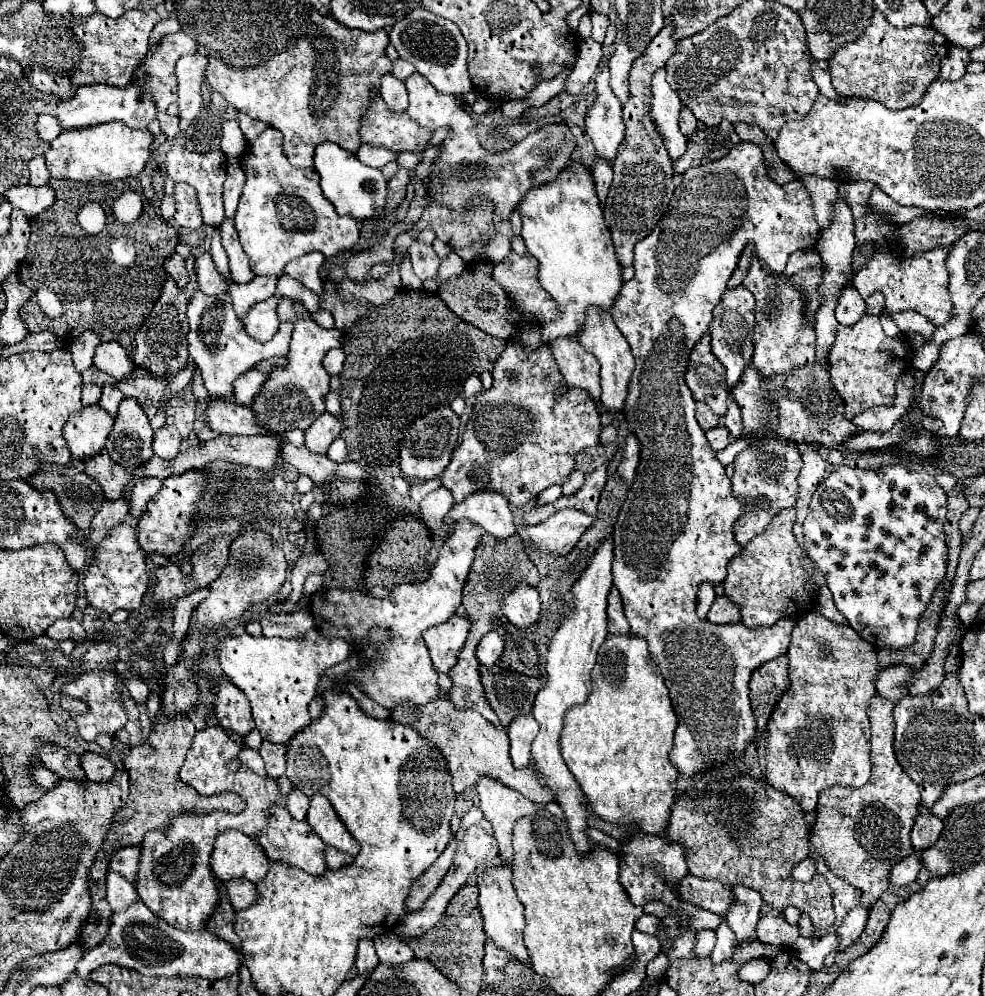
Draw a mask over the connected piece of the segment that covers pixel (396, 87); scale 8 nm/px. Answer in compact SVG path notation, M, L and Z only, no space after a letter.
M385 75L381 79L379 91L391 111L405 111L407 109L407 89L405 89L403 81L393 79L393 75Z

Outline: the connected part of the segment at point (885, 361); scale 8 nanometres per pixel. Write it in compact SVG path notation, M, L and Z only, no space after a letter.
M863 315L855 325L837 325L833 347L829 347L829 373L837 393L845 401L845 417L853 419L859 411L873 409L877 405L893 405L895 381L903 371L911 367L913 347L901 339L891 339L883 333L877 315Z

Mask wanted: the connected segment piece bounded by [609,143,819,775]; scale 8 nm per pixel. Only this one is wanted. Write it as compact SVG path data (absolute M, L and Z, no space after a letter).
M739 143L735 145L723 159L719 161L711 161L703 167L695 167L695 169L689 169L683 173L681 177L681 185L675 189L673 193L673 199L669 201L669 211L665 211L661 223L657 223L657 227L641 241L637 243L635 247L635 277L627 283L623 283L623 289L619 291L617 299L615 299L615 305L611 307L611 317L617 325L617 329L623 333L623 337L627 339L627 343L631 345L631 351L633 351L633 357L637 361L637 367L633 371L633 379L631 379L631 385L629 385L629 395L627 395L627 405L625 405L625 417L629 421L629 429L637 435L639 443L641 443L641 465L637 467L637 477L633 481L633 487L619 511L619 517L617 517L617 523L615 523L615 533L613 533L613 543L615 543L615 549L613 549L613 583L615 587L619 589L621 593L621 599L623 599L623 607L625 607L625 615L629 619L629 625L631 625L631 633L633 635L639 635L639 637L645 637L645 641L649 643L649 653L651 653L651 659L655 661L655 665L659 667L663 679L665 679L665 685L669 689L669 697L673 701L673 707L675 707L675 713L677 713L677 719L679 719L679 727L675 731L675 747L671 749L671 761L673 765L683 773L683 775L693 775L701 769L709 769L709 767L715 767L719 763L727 763L731 761L733 757L739 757L743 755L745 751L745 745L753 743L755 741L755 715L749 707L749 679L751 679L751 673L753 669L757 669L761 663L767 663L771 659L775 659L777 655L783 655L789 647L789 639L791 639L791 631L795 627L795 619L789 617L785 621L777 621L775 625L771 627L755 627L755 629L747 629L745 625L737 623L737 625L713 625L705 619L699 619L697 613L695 613L695 593L699 589L699 583L701 581L709 581L713 586L722 582L727 575L727 565L729 561L741 551L741 545L735 541L735 533L733 533L733 525L737 523L737 519L741 515L747 513L747 507L759 507L759 509L769 509L769 501L767 499L757 499L753 505L751 503L743 503L739 501L733 491L731 491L731 479L727 477L725 473L725 467L715 459L713 455L713 449L709 447L707 443L707 437L703 433L703 429L699 427L697 419L695 419L695 399L691 397L689 393L689 387L685 385L685 367L687 367L687 361L689 361L689 355L691 355L691 349L695 347L695 343L707 333L709 325L711 325L711 313L713 313L713 307L719 303L723 291L727 289L727 281L729 277L733 275L735 267L737 267L737 261L739 261L739 255L741 251L745 249L747 243L753 243L755 245L755 255L757 259L763 259L771 271L775 273L781 273L785 269L785 263L789 259L791 253L799 251L799 249L813 249L815 243L817 243L817 237L819 237L819 225L815 221L815 215L813 215L813 207L811 207L811 199L809 199L809 191L805 191L805 185L795 179L791 181L791 185L777 185L775 181L769 179L769 173L767 173L767 167L765 167L765 159L763 159L763 151L761 147L753 145L753 143Z

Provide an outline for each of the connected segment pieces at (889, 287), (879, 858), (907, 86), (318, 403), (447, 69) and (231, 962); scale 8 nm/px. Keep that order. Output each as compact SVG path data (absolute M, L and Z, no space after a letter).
M873 215L853 219L853 223L855 223L857 245L871 243L875 247L869 261L863 267L859 267L853 275L853 287L861 293L863 299L867 299L871 293L879 291L885 297L887 311L899 313L905 309L913 309L913 311L925 315L927 319L931 319L931 323L935 327L945 325L945 321L953 319L953 301L951 301L949 289L947 289L949 273L945 267L945 259L951 251L951 245L947 245L947 247L941 245L931 251L909 255L909 253L903 253L897 245L899 229L893 223L887 223L887 221L881 223Z
M873 695L869 701L871 723L871 761L873 771L861 789L829 787L819 793L817 821L811 827L811 843L823 855L827 867L853 887L861 889L861 905L873 907L889 885L889 871L913 853L909 839L915 817L919 815L919 787L901 769L893 751L893 705Z
M873 11L869 27L857 41L839 47L829 59L829 73L835 91L845 97L845 89L851 89L851 97L865 97L883 103L887 109L907 109L917 105L925 95L929 83L939 75L939 61L947 55L947 39L933 27L893 27L881 11Z
M281 297L277 303L279 321L293 321L295 331L289 349L289 363L285 369L275 369L267 379L261 395L253 401L253 413L257 415L257 423L269 427L271 431L287 431L287 429L307 429L319 415L325 413L325 397L329 393L329 375L323 369L321 361L325 353L333 347L341 347L343 333L339 329L323 329L311 319L301 319L295 313L293 301L289 297Z
M423 7L409 13L403 21L397 21L389 31L391 43L395 45L401 59L411 61L425 79L439 91L449 95L465 95L473 89L467 75L467 43L459 27L435 13L425 11Z
M137 901L125 911L111 913L111 927L107 937L93 949L89 949L77 963L75 973L83 979L89 979L89 973L101 965L121 965L135 969L141 975L165 975L165 977L205 977L205 979L223 979L239 969L239 953L233 947L211 935L209 929L201 931L179 931L167 925L163 919L155 917L145 903Z

